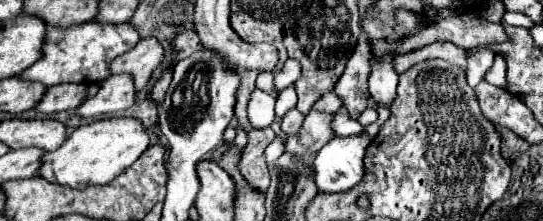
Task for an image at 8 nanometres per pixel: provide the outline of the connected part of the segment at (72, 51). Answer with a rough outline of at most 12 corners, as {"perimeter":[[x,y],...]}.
{"perimeter":[[134,26],[48,28],[22,76],[94,84],[140,40]]}

